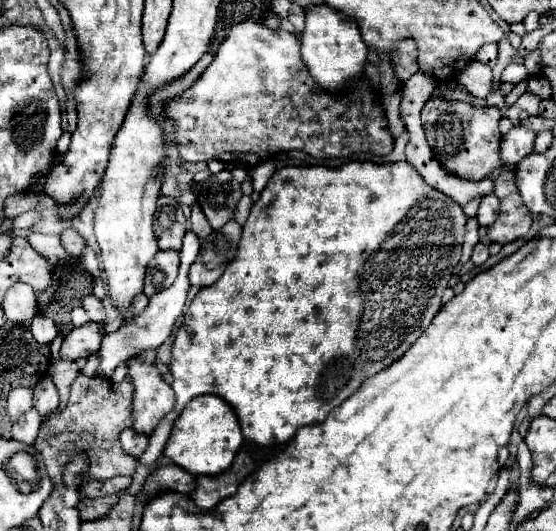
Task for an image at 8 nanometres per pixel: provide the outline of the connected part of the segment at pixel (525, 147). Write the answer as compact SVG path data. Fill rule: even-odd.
M514 126L502 140L502 162L508 166L518 164L520 158L534 152L536 132L526 126Z

